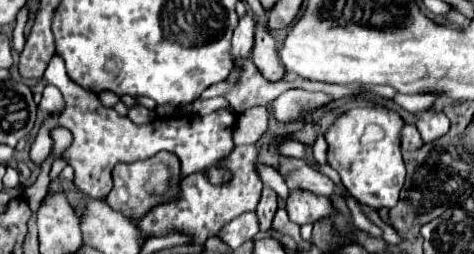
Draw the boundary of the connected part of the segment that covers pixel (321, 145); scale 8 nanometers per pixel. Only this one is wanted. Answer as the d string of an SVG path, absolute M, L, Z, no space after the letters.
M320 135L312 146L313 156L317 162L324 164L327 162L328 145L325 137Z

